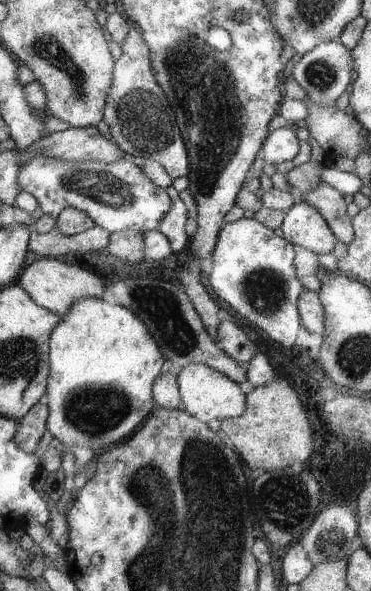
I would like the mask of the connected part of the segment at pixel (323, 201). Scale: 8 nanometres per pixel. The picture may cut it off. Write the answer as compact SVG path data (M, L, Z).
M320 183L314 191L304 193L302 199L304 199L304 203L310 203L312 207L318 209L318 213L324 217L328 229L334 233L336 241L342 241L346 247L352 243L352 239L354 239L352 221L350 221L350 217L346 217L344 197L336 189Z

